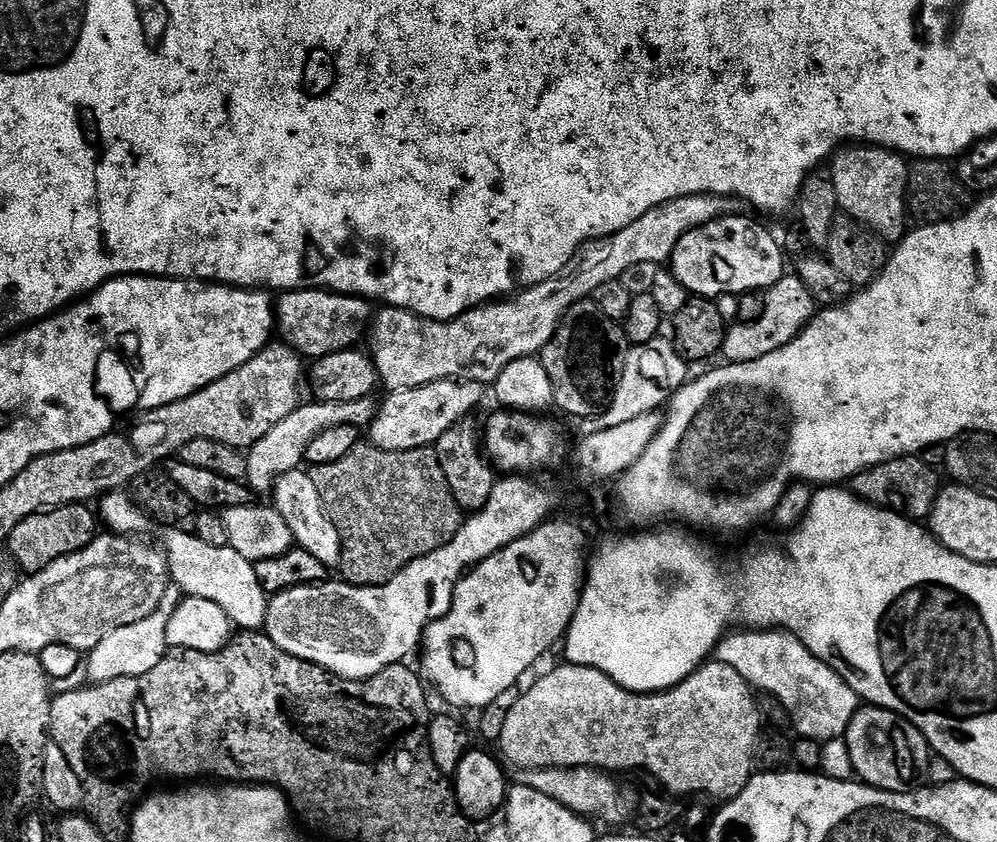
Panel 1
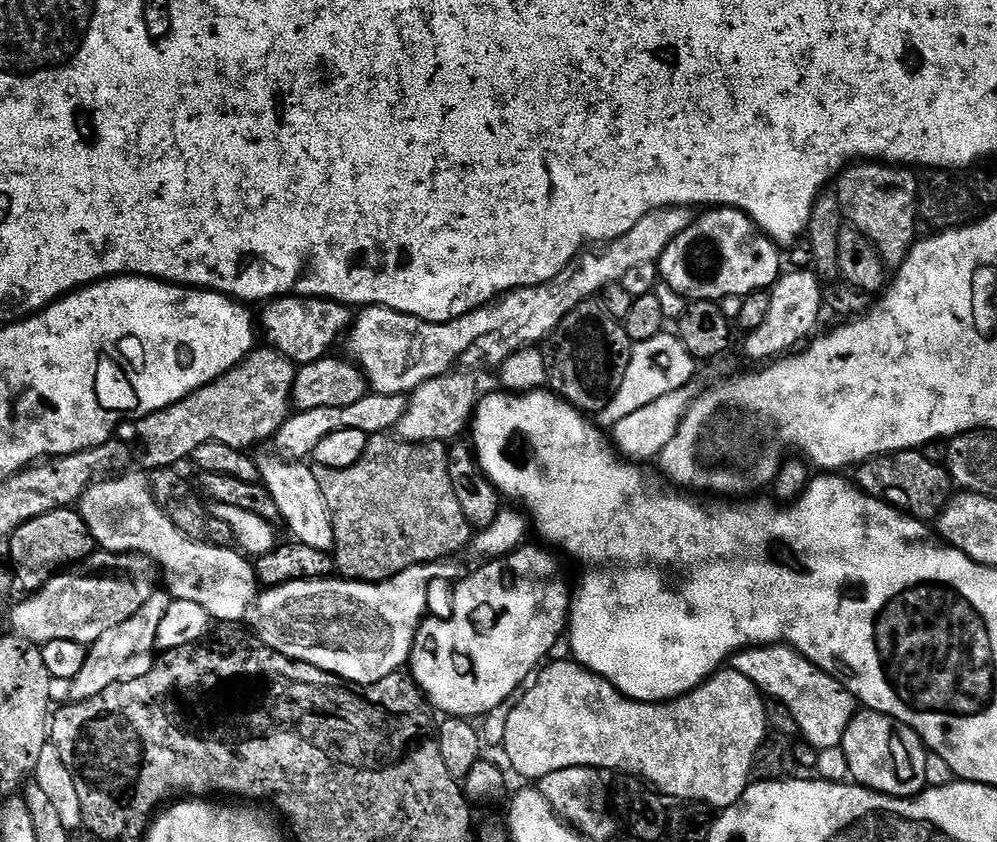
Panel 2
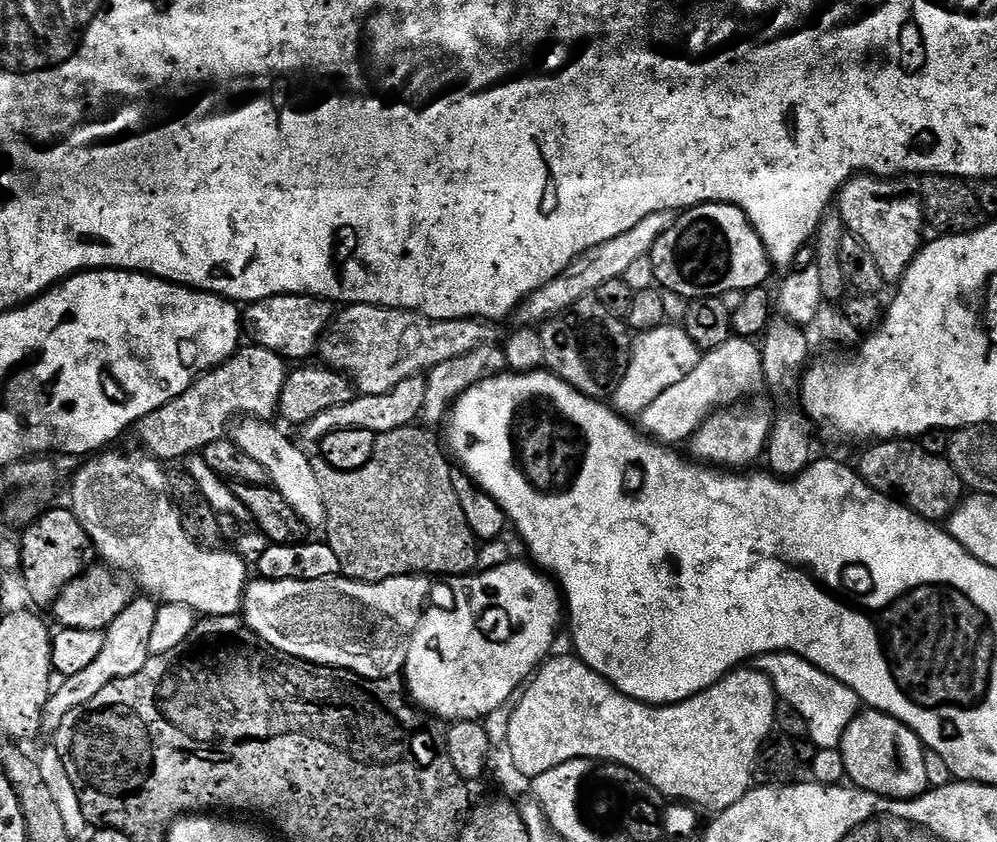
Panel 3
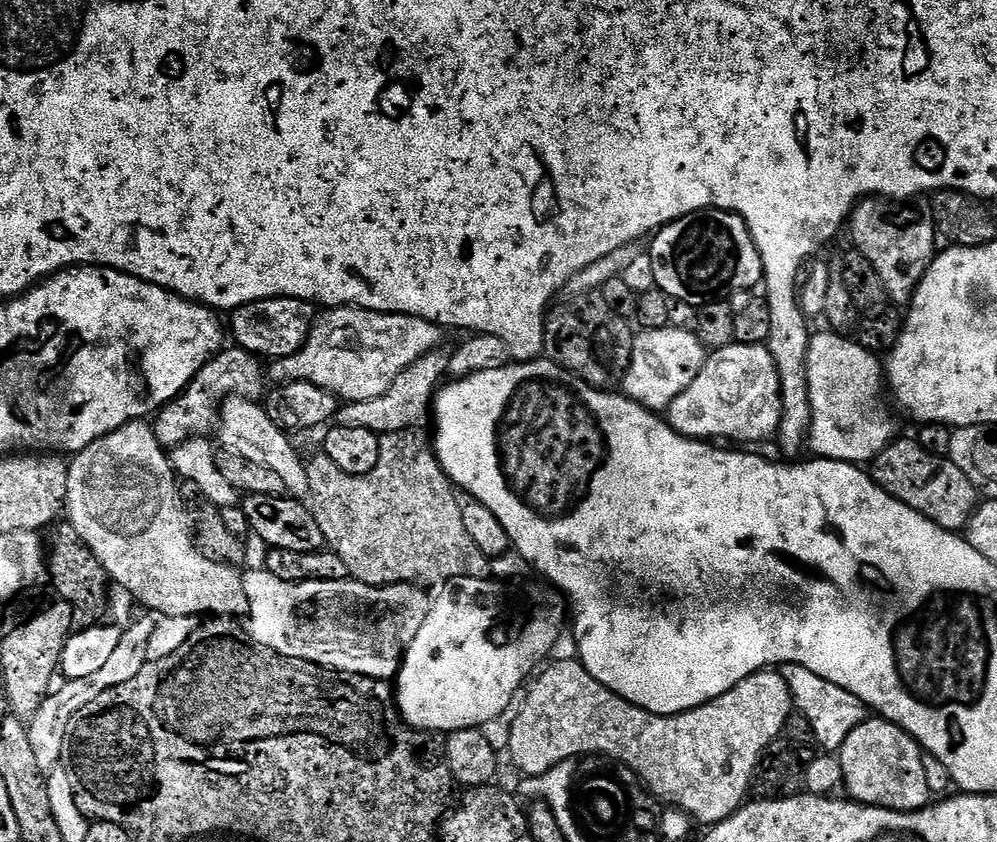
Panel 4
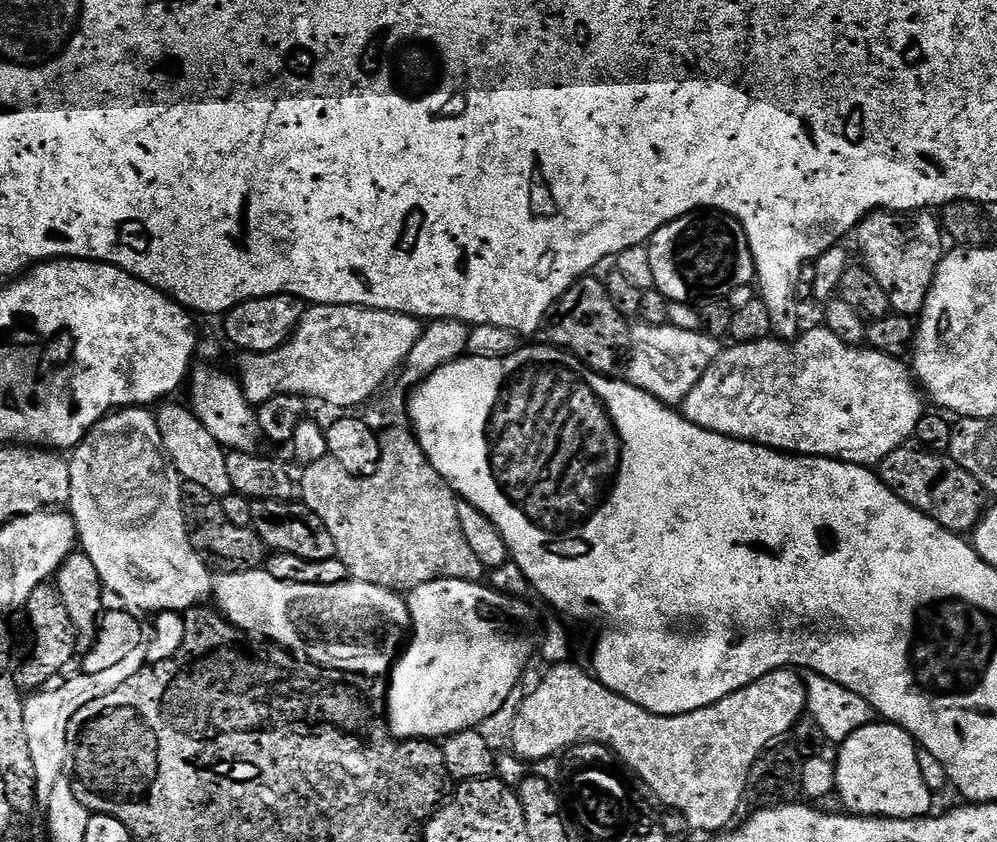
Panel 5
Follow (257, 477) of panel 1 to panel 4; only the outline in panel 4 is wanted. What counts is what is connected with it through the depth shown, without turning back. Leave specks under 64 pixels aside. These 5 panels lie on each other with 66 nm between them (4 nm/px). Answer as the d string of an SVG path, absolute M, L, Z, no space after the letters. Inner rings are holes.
M441 346L427 352L414 366L406 366L398 378L394 378L394 386L386 390L378 398L370 402L358 402L357 404L345 403L337 411L334 420L336 424L345 424L346 426L362 426L362 430L370 430L377 434L385 432L397 432L407 428L416 428L424 420L424 415L429 415L430 409L434 404L434 397L441 387L442 381L448 376L448 358L449 349Z

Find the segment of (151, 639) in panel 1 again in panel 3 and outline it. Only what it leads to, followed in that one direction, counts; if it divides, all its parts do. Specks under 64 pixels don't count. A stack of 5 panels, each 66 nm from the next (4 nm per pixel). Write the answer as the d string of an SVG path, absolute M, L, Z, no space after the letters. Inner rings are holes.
M152 598L133 599L128 609L110 625L102 654L79 675L69 677L64 687L51 693L42 713L43 729L52 734L59 730L66 716L86 706L114 680L140 673L151 659L150 638L156 622L158 604Z

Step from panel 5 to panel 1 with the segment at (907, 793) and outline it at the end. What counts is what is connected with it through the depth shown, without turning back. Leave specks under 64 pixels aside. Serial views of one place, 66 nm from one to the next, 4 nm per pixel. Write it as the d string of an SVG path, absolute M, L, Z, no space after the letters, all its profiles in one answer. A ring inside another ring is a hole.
M875 706L861 707L850 722L846 739L852 759L853 773L871 787L881 788L883 792L910 792L919 789L922 781L927 777L930 749L926 738L910 721L902 719L890 710Z

